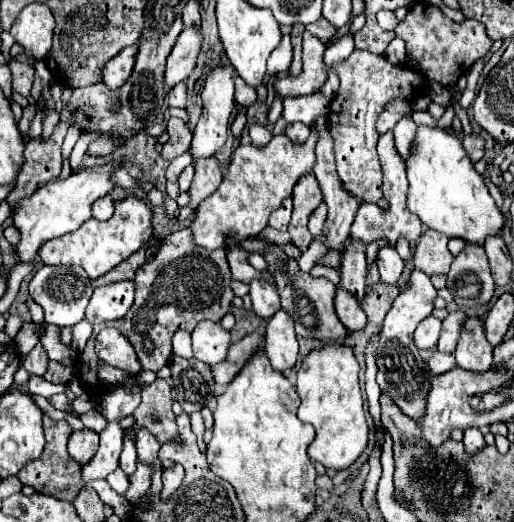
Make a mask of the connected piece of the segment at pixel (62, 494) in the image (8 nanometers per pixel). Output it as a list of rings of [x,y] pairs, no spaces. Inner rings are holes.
[[[43,418],[43,428],[45,428],[45,448],[39,456],[39,460],[33,460],[31,464],[25,466],[25,470],[19,472],[19,480],[23,484],[29,484],[33,486],[37,492],[41,494],[49,494],[49,496],[55,496],[63,502],[71,502],[83,488],[83,478],[79,476],[81,472],[81,464],[75,464],[75,460],[71,460],[69,452],[67,452],[67,440],[71,436],[71,426],[65,422],[65,420],[59,420],[59,422],[53,422],[51,418]]]

